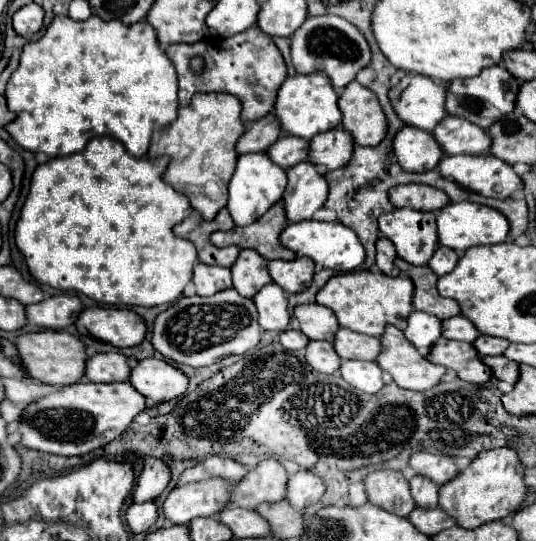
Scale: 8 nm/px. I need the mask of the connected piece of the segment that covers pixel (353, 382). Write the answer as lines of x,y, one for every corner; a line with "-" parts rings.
344,360
340,366
340,374
350,386
354,386
366,394
376,394
384,386
382,370
376,362

